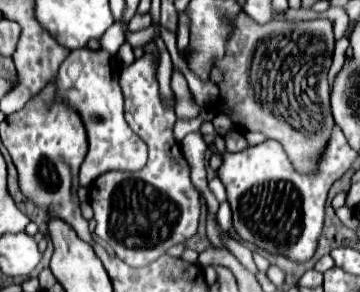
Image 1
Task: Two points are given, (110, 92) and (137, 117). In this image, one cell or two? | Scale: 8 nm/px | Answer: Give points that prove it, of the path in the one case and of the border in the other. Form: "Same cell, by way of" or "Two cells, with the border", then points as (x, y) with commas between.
Two cells, with the border (131, 172), (139, 171), (146, 165), (147, 145), (139, 135), (136, 135), (130, 129), (126, 121), (123, 110), (124, 100), (119, 84), (121, 68)

